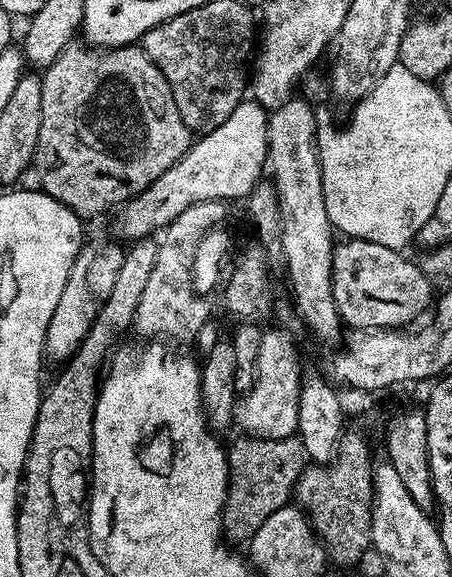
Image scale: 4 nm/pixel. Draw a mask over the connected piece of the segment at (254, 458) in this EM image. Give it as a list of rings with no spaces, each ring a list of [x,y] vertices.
[[[241,437],[228,444],[229,488],[225,507],[221,510],[221,525],[226,540],[253,538],[259,525],[275,513],[275,509],[286,506],[294,498],[297,482],[307,466],[307,456],[300,439],[263,439]]]

